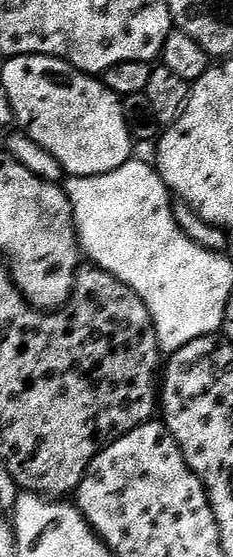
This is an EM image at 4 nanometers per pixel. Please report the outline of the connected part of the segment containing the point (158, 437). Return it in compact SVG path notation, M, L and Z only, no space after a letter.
M154 419L135 427L118 441L101 450L87 468L75 490L75 508L84 517L151 517L151 503L167 503L167 471L185 471L185 461L175 439L160 420Z

